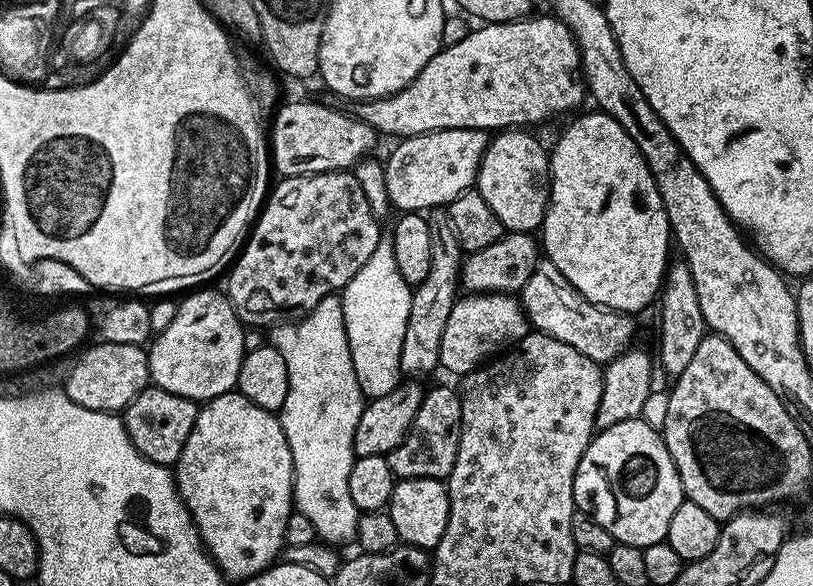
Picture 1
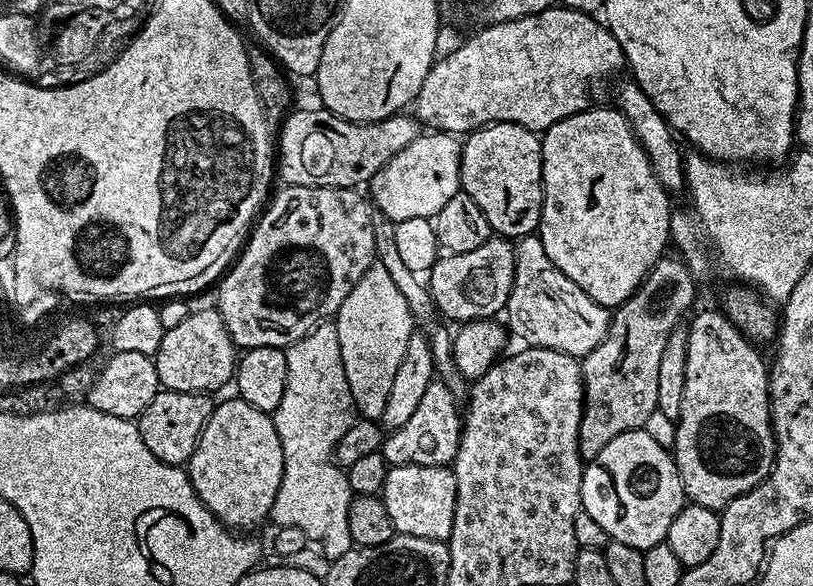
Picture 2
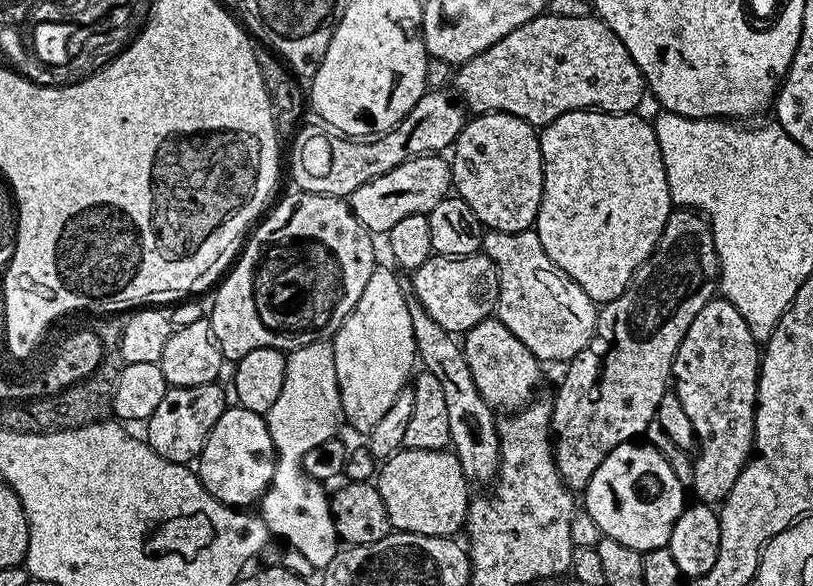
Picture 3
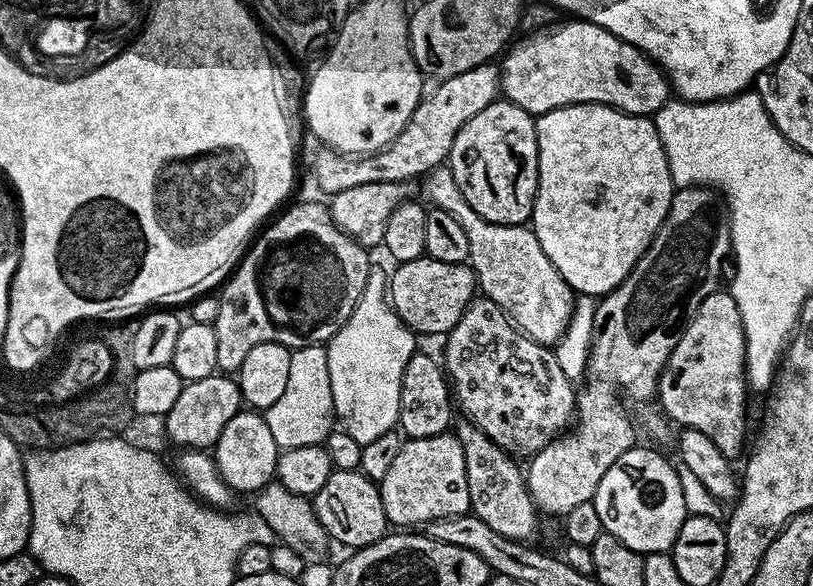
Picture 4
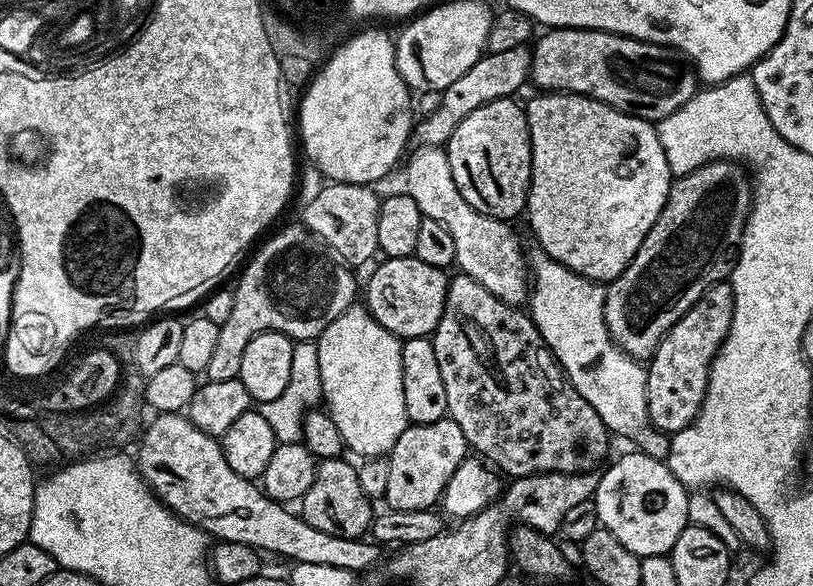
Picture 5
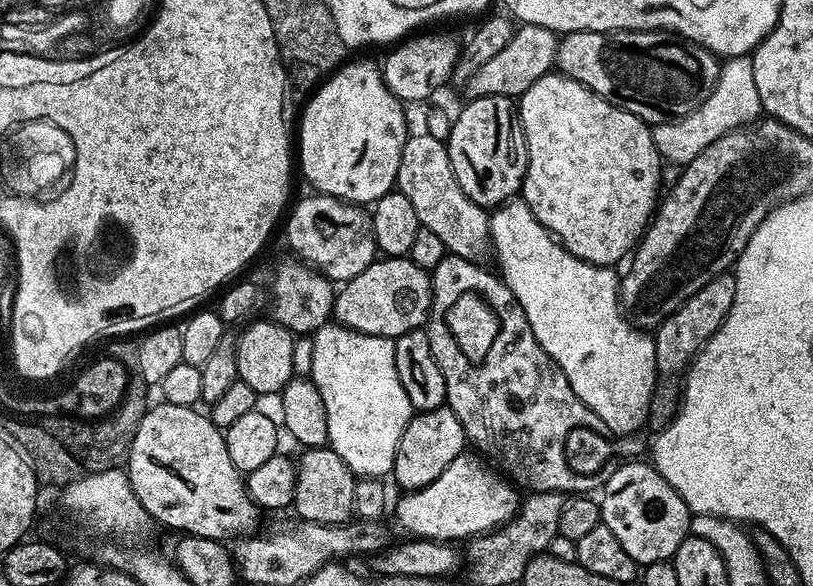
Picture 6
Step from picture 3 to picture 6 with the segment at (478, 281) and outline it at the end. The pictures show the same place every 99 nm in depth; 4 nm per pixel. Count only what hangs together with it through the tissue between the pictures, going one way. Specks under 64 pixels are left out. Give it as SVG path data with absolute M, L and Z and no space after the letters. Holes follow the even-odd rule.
M384 256L372 261L362 274L343 281L344 288L335 293L332 316L345 328L395 338L415 328L424 328L432 309L432 278L430 272L416 265L408 256Z

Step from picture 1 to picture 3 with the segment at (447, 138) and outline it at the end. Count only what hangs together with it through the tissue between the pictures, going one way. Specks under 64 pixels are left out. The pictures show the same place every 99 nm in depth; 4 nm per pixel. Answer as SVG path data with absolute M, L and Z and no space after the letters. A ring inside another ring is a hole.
M443 155L415 156L370 182L362 182L362 186L358 186L350 197L352 213L369 232L386 234L397 222L402 222L402 218L410 218L410 214L427 216L449 195L452 187L452 170Z

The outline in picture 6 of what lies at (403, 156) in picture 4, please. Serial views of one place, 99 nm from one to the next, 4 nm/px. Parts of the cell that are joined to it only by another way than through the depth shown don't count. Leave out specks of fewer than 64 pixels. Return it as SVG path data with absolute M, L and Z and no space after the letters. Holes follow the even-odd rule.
M520 24L512 33L512 40L506 46L506 50L498 50L498 54L494 54L494 58L490 58L490 62L482 65L482 70L478 70L468 79L466 91L469 97L477 96L506 96L509 98L518 98L526 90L530 90L530 86L534 86L534 82L538 82L538 78L549 75L553 71L556 62L556 52L560 49L560 36L557 33L546 30L546 26L534 26L533 24Z

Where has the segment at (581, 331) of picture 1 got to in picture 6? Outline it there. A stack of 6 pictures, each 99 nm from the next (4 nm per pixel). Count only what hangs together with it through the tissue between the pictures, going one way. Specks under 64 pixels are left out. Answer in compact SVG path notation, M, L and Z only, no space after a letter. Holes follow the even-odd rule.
M427 134L409 135L402 150L402 162L398 166L396 188L406 194L406 198L410 198L421 228L436 234L451 255L477 262L483 261L484 255L489 255L488 216L485 209L474 203L464 193L462 186L458 186L445 141Z

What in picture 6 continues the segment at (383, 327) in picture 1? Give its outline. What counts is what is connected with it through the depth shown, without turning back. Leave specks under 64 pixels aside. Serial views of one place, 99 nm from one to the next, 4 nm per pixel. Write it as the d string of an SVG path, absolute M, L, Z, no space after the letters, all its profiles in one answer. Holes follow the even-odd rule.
M329 322L317 328L312 336L314 346L314 362L310 378L322 394L322 402L326 402L326 422L328 423L328 444L350 466L360 478L384 478L394 466L396 447L411 422L414 409L410 398L406 398L406 390L402 390L402 382L398 378L398 370L394 362L395 339L387 336L371 336L345 328L343 324Z

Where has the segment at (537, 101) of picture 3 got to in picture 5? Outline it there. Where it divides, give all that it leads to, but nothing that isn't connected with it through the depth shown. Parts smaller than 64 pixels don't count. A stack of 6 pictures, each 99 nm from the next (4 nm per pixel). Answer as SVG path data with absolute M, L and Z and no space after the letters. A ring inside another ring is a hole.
M549 28L543 33L545 36L540 41L537 39L531 45L532 50L532 75L531 83L537 84L537 89L549 92L573 92L575 96L589 96L592 100L597 100L603 104L609 104L612 108L617 108L620 112L628 112L632 116L637 116L643 120L658 122L662 118L666 118L670 114L674 114L674 110L678 110L678 106L682 106L686 102L690 102L690 98L698 91L698 77L696 69L691 63L676 49L667 47L663 44L648 44L645 40L635 40L629 36L619 36L613 32L600 32L596 28Z

